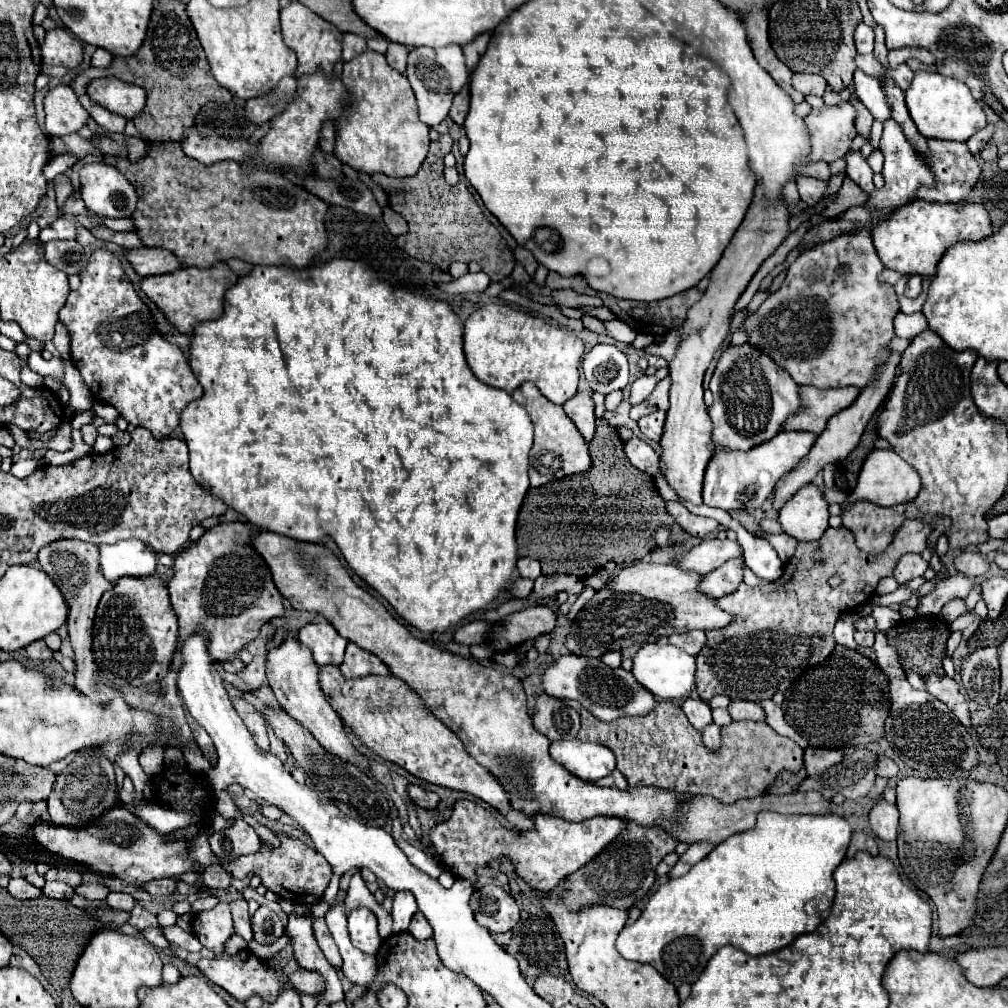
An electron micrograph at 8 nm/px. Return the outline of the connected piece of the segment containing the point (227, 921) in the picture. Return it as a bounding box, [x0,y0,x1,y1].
[192,903,234,955]

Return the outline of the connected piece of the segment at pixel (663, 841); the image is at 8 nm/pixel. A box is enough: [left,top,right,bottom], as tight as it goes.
[564,821,678,911]

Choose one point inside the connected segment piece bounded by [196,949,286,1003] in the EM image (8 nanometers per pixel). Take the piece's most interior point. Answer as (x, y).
(242, 975)

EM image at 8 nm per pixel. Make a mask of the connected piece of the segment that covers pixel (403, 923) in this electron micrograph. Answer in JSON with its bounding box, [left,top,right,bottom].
[392,891,416,933]

